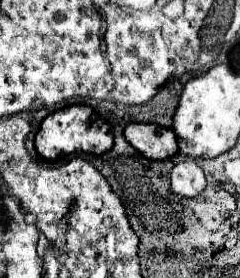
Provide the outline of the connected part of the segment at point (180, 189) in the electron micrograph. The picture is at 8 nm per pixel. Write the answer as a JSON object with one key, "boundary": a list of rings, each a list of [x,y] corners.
{"boundary":[[[194,160],[178,162],[172,168],[170,182],[172,182],[172,192],[176,192],[180,196],[186,196],[186,198],[194,198],[194,196],[202,194],[204,186],[206,186],[204,172]]]}

